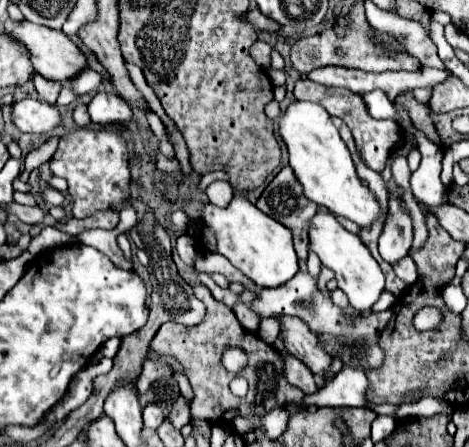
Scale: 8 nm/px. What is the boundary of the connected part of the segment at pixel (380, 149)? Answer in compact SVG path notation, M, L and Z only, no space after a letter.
M300 79L296 81L296 87L294 87L294 95L296 99L302 99L302 101L312 101L312 103L318 103L322 105L328 115L332 117L340 117L352 131L354 139L356 139L356 147L358 147L358 153L362 157L362 161L382 173L384 167L386 167L386 159L390 155L390 149L394 145L398 145L400 137L402 137L402 129L398 127L398 123L394 119L386 119L386 121L378 121L374 117L370 117L366 105L364 105L364 99L356 93L350 93L348 89L342 89L342 87L326 87L326 85L320 85L320 83L314 83L310 79Z

